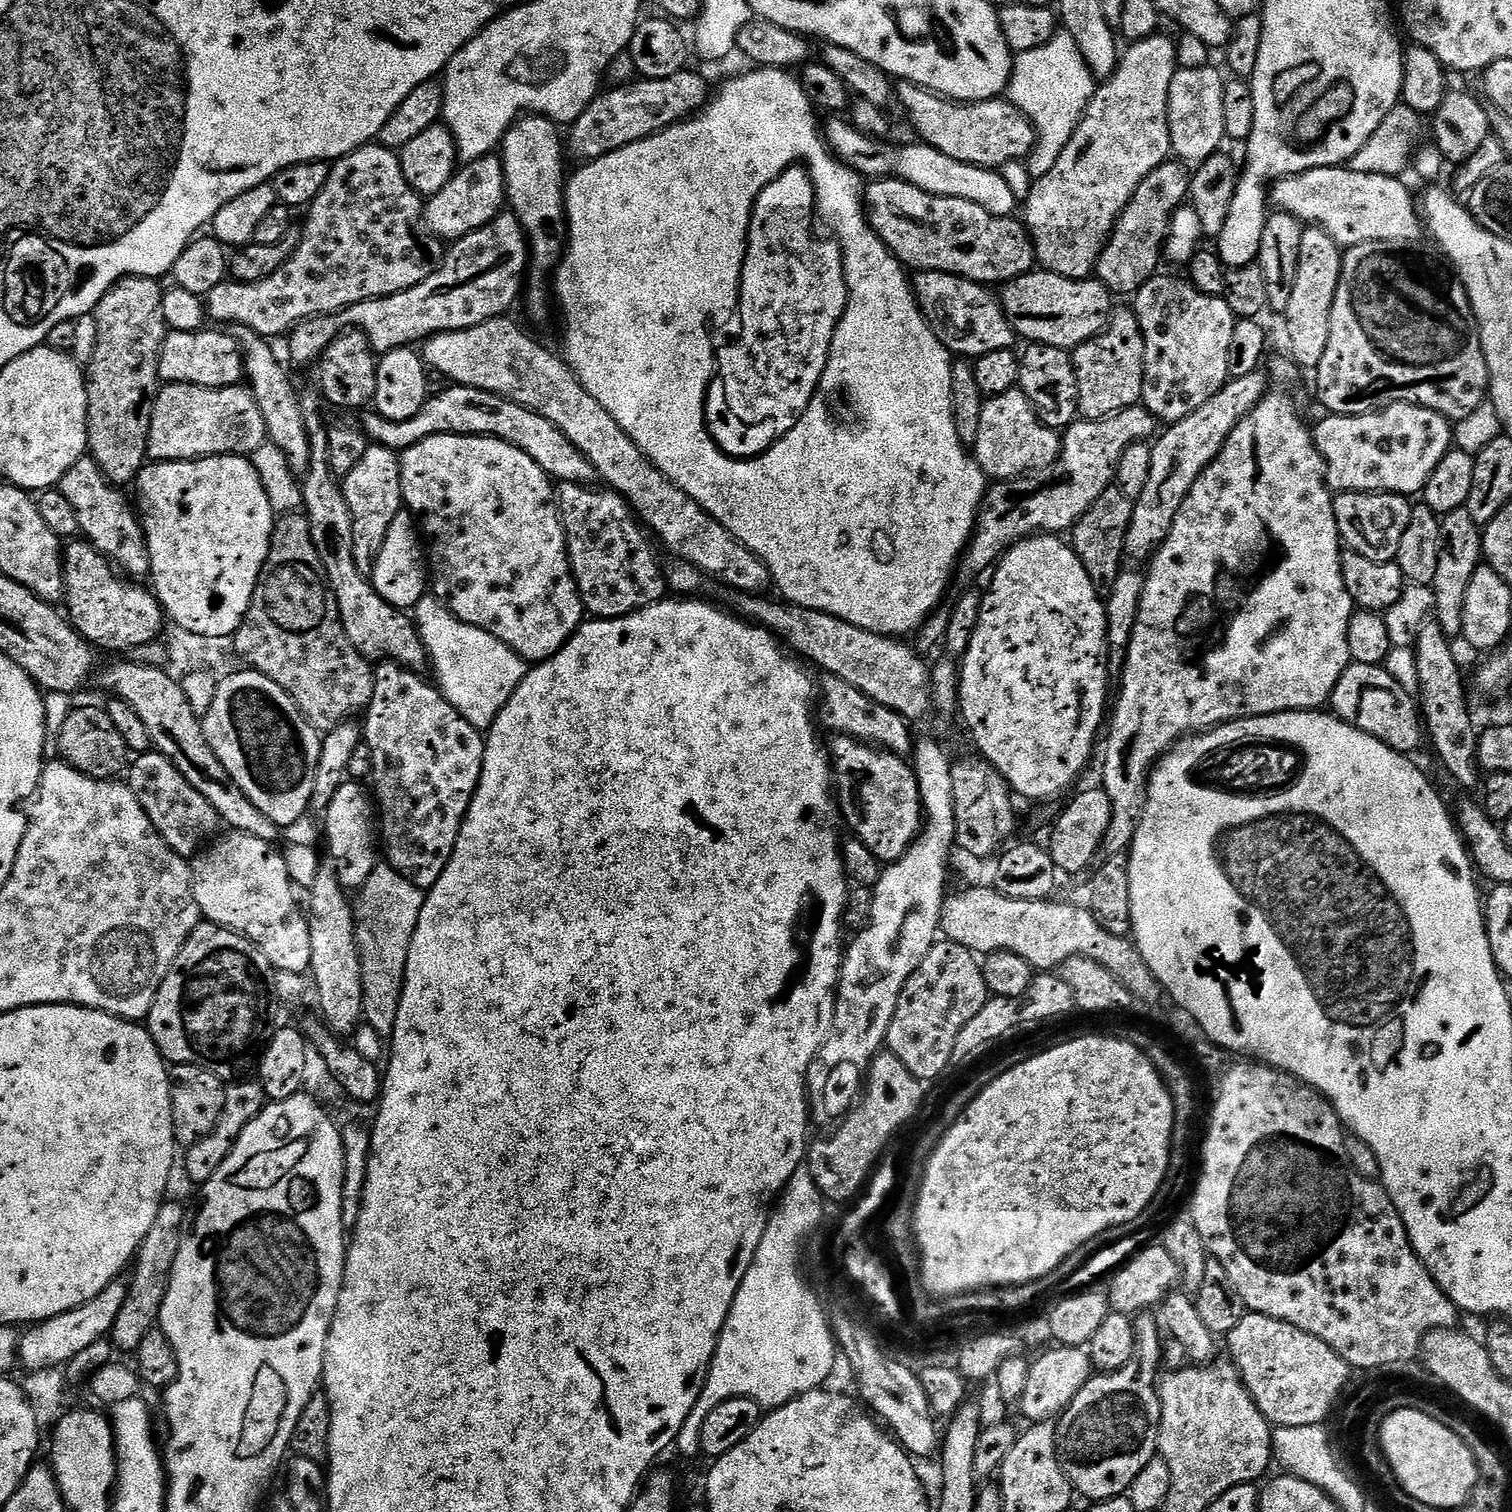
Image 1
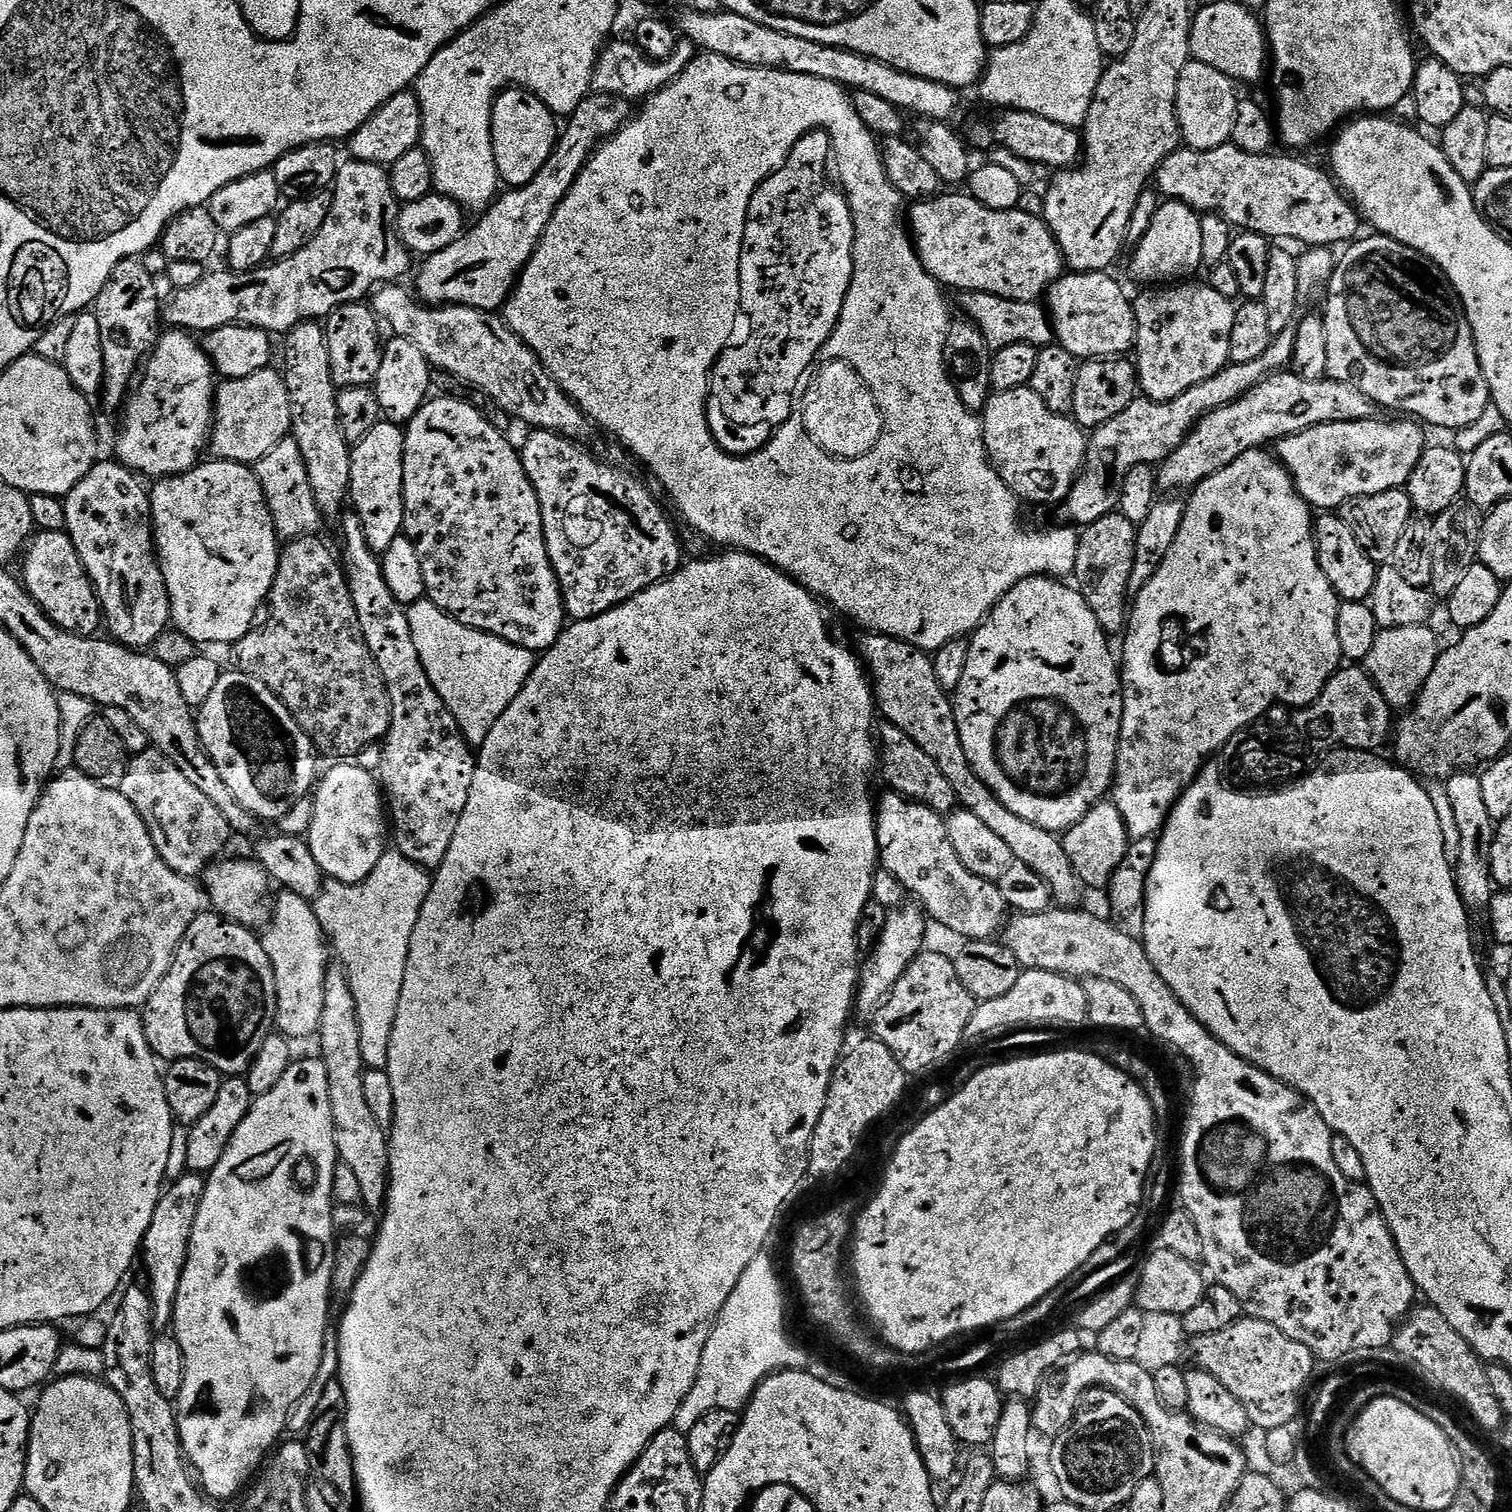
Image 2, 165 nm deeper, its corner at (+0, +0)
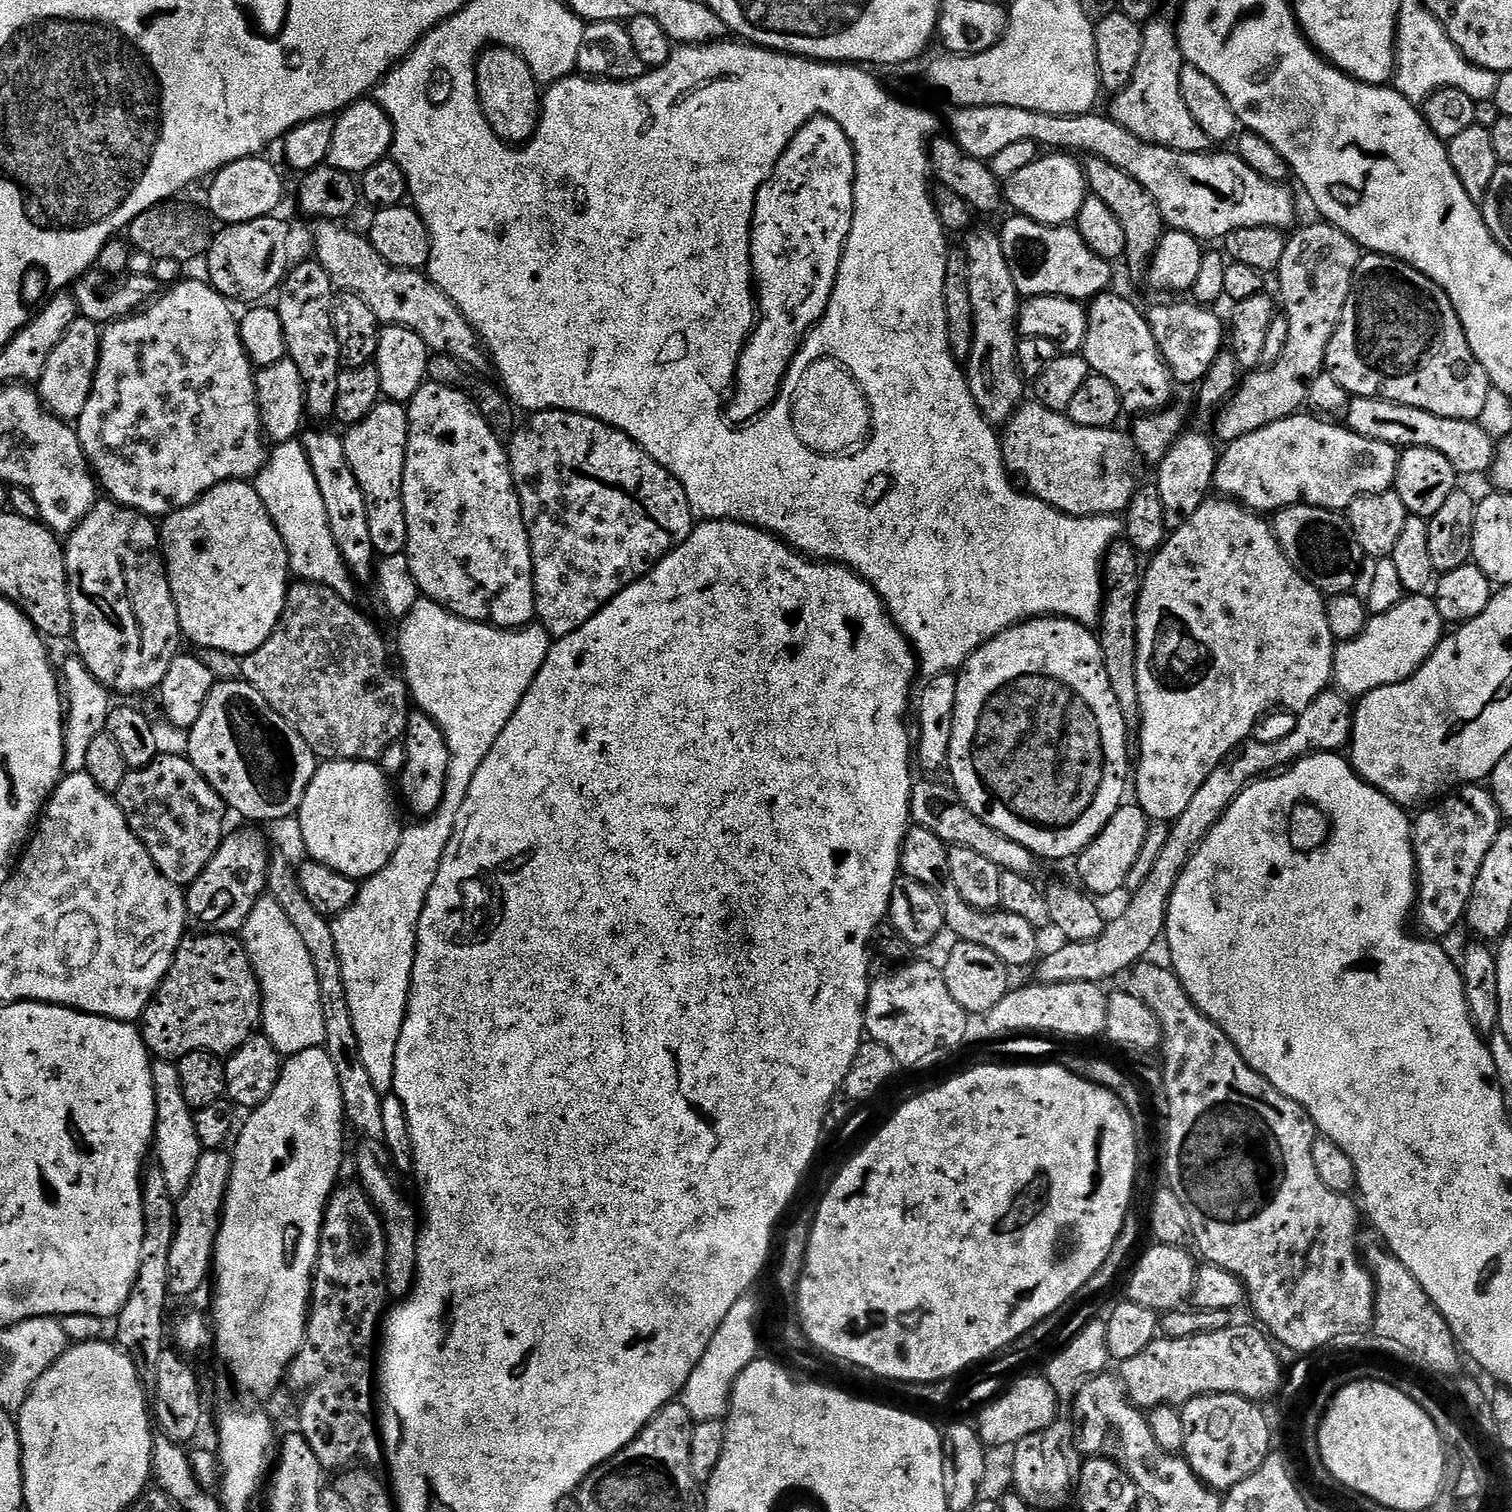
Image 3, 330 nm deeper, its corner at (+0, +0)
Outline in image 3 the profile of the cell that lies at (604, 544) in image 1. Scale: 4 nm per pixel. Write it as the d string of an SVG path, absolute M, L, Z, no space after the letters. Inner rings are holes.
M554 408L533 412L507 441L508 465L528 523L534 566L536 620L553 638L574 634L619 592L641 580L663 556L690 538L694 517L690 498L678 482L625 432L593 416Z

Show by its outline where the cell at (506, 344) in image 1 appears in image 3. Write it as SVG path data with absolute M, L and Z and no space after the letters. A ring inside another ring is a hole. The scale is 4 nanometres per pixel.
M320 220L316 228L315 259L326 270L333 285L345 292L352 292L380 319L381 325L409 328L422 338L422 342L433 353L441 352L458 358L461 364L484 370L490 360L485 349L478 343L475 328L460 313L460 308L438 290L423 271L411 268L395 268L388 264L378 250L374 250L367 235L351 232L347 223L338 220ZM477 344L477 345L476 345Z

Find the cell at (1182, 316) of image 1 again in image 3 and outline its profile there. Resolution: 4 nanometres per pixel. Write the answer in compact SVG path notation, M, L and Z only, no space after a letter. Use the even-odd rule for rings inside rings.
M1188 300L1182 304L1160 304L1147 311L1151 332L1177 383L1199 383L1223 351L1222 342L1224 340L1225 343L1226 340L1226 328L1225 325L1223 328L1221 320L1213 312L1213 309L1205 305Z

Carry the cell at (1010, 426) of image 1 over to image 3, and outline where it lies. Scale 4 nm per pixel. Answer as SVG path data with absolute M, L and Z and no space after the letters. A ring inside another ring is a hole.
M1024 402L1017 408L1016 413L1010 417L1007 424L1003 425L1000 449L1004 452L1004 466L1008 469L1008 475L1012 477L1013 481L1027 495L1035 496L1037 500L1046 502L1049 506L1057 508L1057 510L1064 512L1067 516L1111 516L1113 514L1123 513L1130 502L1130 498L1136 493L1138 487L1137 481L1132 481L1132 460L1134 461L1132 441L1125 433L1123 436L1122 433L1116 431L1117 429L1115 427L1083 428L1075 424L1065 413L1055 412L1035 402Z

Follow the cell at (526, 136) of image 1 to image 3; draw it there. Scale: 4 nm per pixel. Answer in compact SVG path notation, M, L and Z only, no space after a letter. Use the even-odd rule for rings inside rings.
M489 46L476 62L476 93L486 114L486 122L508 144L519 146L528 143L540 125L542 88L532 77L530 66L512 48Z

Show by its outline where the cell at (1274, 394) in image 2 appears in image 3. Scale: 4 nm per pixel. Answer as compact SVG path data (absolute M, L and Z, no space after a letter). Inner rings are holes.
M1354 396L1349 399L1346 409L1346 426L1351 432L1362 434L1362 438L1374 438L1374 442L1386 442L1397 450L1405 448L1429 448L1438 450L1454 466L1461 477L1480 476L1492 467L1492 459L1496 453L1497 441L1482 430L1482 426L1474 420L1458 418L1442 418L1438 414L1430 414L1426 410L1418 410L1414 406L1402 406L1389 400Z

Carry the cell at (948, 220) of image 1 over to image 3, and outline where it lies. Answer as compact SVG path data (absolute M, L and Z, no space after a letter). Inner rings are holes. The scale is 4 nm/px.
M1019 214L1009 217L998 235L1006 258L1012 263L1012 273L1021 297L1065 296L1071 300L1091 302L1113 287L1113 265L1086 246L1076 227L1034 222Z

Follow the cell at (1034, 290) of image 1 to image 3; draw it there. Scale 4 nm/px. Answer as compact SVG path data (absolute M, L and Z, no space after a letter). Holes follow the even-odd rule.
M1109 290L1087 305L1088 334L1083 357L1095 375L1110 378L1120 395L1125 413L1147 414L1169 407L1174 379L1171 369L1160 352L1160 346L1151 332L1148 317L1124 296L1115 296Z

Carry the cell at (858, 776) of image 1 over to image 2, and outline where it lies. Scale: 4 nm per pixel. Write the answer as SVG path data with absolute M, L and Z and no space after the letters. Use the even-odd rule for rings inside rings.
M884 790L876 804L876 841L880 847L879 867L894 874L911 895L913 892L927 915L946 931L967 942L991 940L1003 929L1010 909L1006 898L1002 898L999 883L978 878L962 866L962 858L954 854L950 842L947 819L941 813L907 800L902 794Z

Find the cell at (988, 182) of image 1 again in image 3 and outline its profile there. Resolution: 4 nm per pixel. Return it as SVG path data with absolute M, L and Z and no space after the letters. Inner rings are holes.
M1072 154L1041 155L1039 159L1005 179L1003 185L1007 207L1012 207L1013 213L1043 224L1071 225L1090 195L1083 163Z

